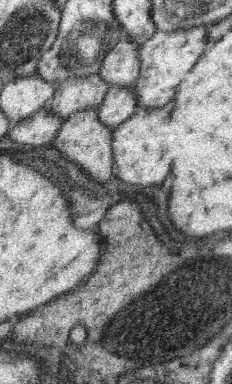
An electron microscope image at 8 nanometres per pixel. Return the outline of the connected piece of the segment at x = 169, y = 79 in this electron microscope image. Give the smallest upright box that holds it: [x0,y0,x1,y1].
[135,27,215,108]

